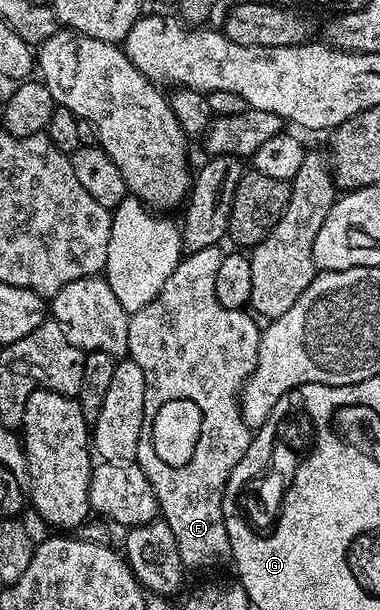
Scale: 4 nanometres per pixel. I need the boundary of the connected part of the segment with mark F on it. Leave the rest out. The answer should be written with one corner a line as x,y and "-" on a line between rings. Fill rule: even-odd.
217,245
186,254
156,298
131,313
128,324
128,358
140,364
140,372
144,372
144,420
140,428
137,461
152,484
159,513
172,530
177,551
187,569
227,565
231,561
231,545
223,520
222,489
226,487
235,462
248,452
252,437
250,427
242,423
240,395
242,385
258,367
258,345
262,336
260,326
257,326
259,323
245,309
224,308
224,304
216,300
216,271
224,257
222,249
-
168,400
192,400
202,413
202,427
194,453
181,464
171,464
162,458
160,452
156,452
156,444
152,444
156,415

